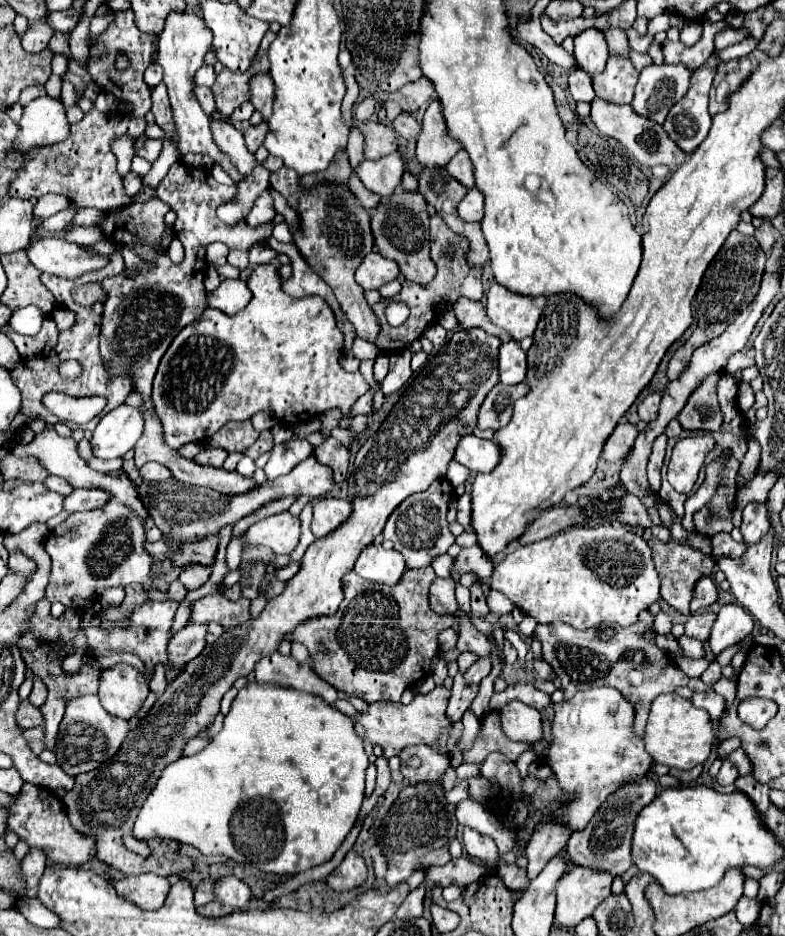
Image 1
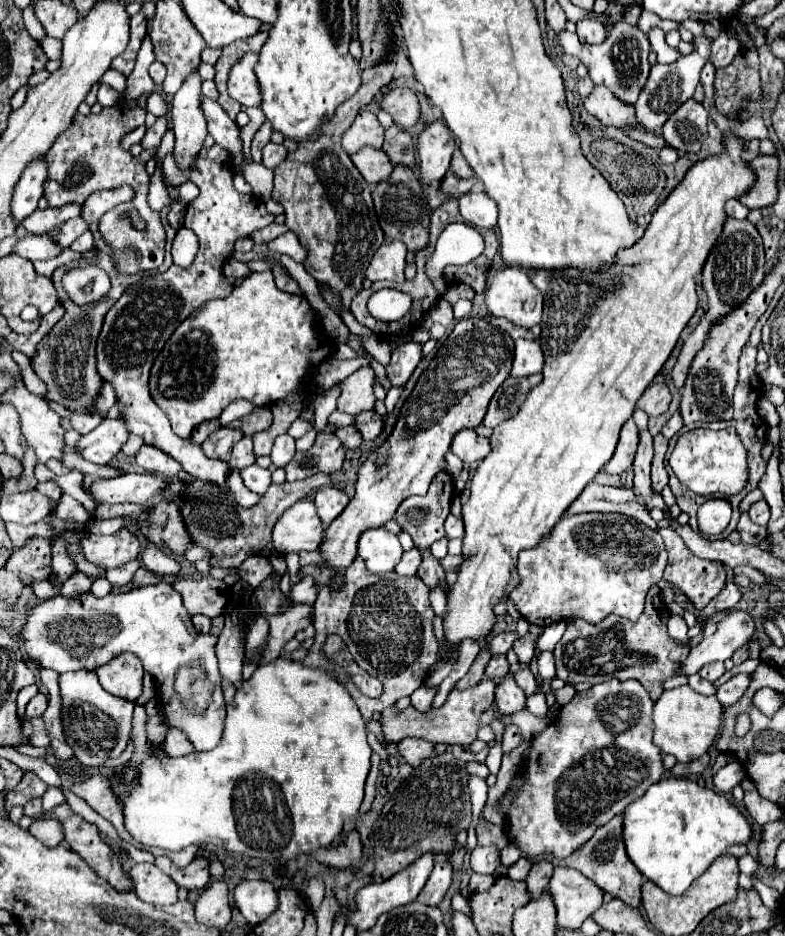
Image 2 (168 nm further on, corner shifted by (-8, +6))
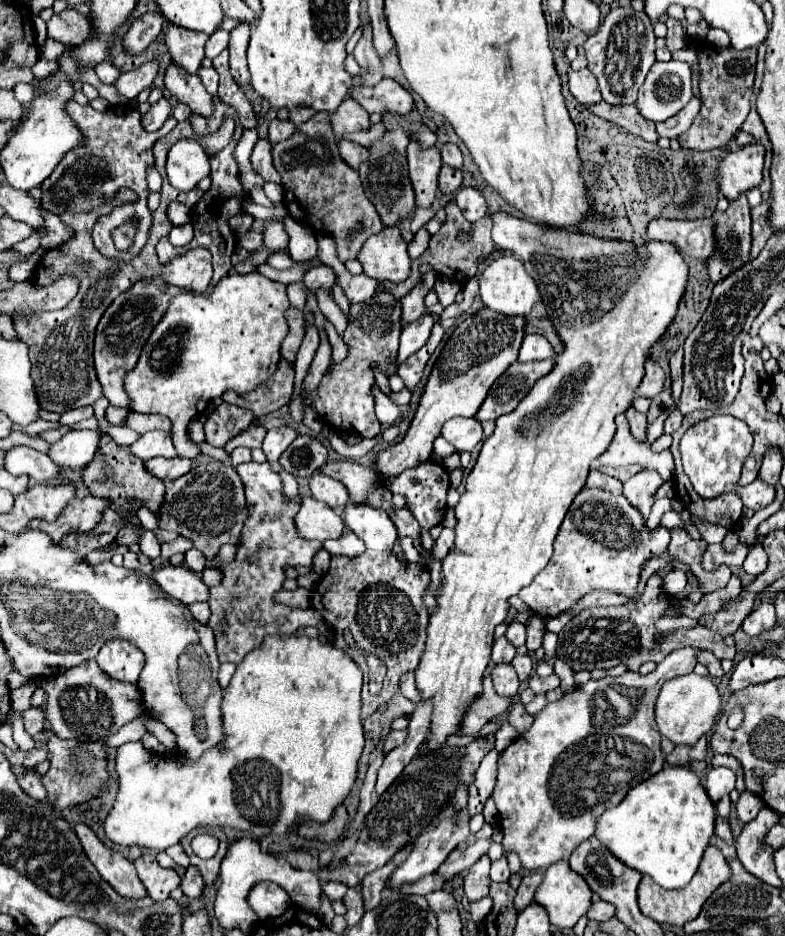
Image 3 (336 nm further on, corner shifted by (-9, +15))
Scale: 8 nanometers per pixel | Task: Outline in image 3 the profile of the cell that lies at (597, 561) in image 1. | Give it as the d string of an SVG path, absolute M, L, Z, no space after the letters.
M584 488L570 506L558 536L554 540L554 554L548 566L534 578L534 582L518 592L530 610L548 620L566 612L576 600L592 590L608 590L628 598L636 596L640 572L644 562L662 556L670 544L670 532L664 526L648 530L640 512L622 496L596 488Z

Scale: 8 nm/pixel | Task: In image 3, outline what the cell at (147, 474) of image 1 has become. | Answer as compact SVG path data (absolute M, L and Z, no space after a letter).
M146 432L142 434L132 446L130 450L134 452L134 456L138 456L140 460L150 460L150 458L156 458L156 456L164 456L164 458L174 458L178 456L176 454L176 448L172 444L172 438L166 434L166 432Z

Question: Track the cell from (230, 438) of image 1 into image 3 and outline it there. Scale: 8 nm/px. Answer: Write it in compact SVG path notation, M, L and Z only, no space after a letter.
M282 360L278 366L278 372L272 376L272 380L264 386L260 386L254 392L248 394L234 394L234 392L226 392L222 396L224 402L228 404L238 404L246 410L250 410L254 416L264 416L272 410L278 410L280 406L284 406L294 390L294 370Z

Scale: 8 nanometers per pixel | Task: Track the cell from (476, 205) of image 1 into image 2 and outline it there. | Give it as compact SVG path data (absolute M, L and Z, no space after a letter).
M465 193L459 197L461 215L475 229L493 229L497 225L497 205L485 193Z

